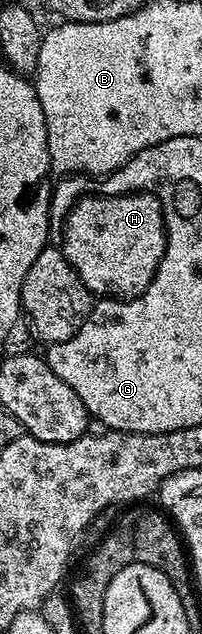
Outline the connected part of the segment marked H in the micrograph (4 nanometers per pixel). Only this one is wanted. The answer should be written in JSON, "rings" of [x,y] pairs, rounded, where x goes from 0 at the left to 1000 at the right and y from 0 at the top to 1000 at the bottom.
{"rings":[[[762,306],[411,308],[371,315],[347,334],[322,338],[317,349],[327,349],[327,363],[312,364],[307,380],[297,380],[302,396],[361,421],[376,434],[411,443],[416,453],[446,456],[455,464],[505,464],[505,386],[515,386],[505,380],[634,380],[634,383],[535,383],[535,386],[545,390],[554,386],[624,386],[634,402],[653,396],[663,415],[673,415],[673,405],[683,405],[683,418],[663,418],[663,421],[693,421],[683,434],[693,434],[693,446],[713,446],[713,453],[693,453],[693,462],[708,462],[738,453],[822,394],[822,349],[802,342],[802,323]]]}

